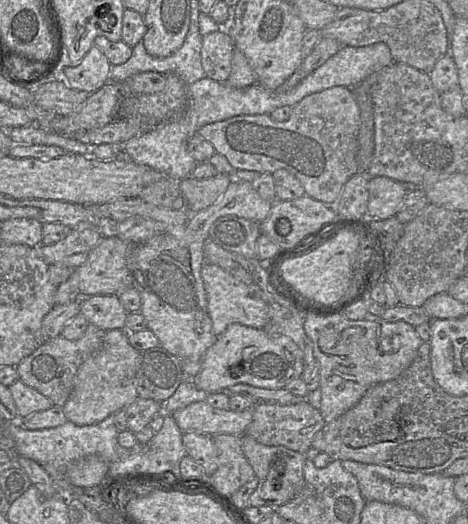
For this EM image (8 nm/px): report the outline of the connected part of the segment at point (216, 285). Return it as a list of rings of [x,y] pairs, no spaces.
[[[205,262],[202,266],[201,276],[207,295],[207,307],[212,321],[212,331],[215,336],[222,334],[233,323],[264,329],[268,323],[268,307],[260,296],[258,288],[249,287],[240,279],[210,262]]]

